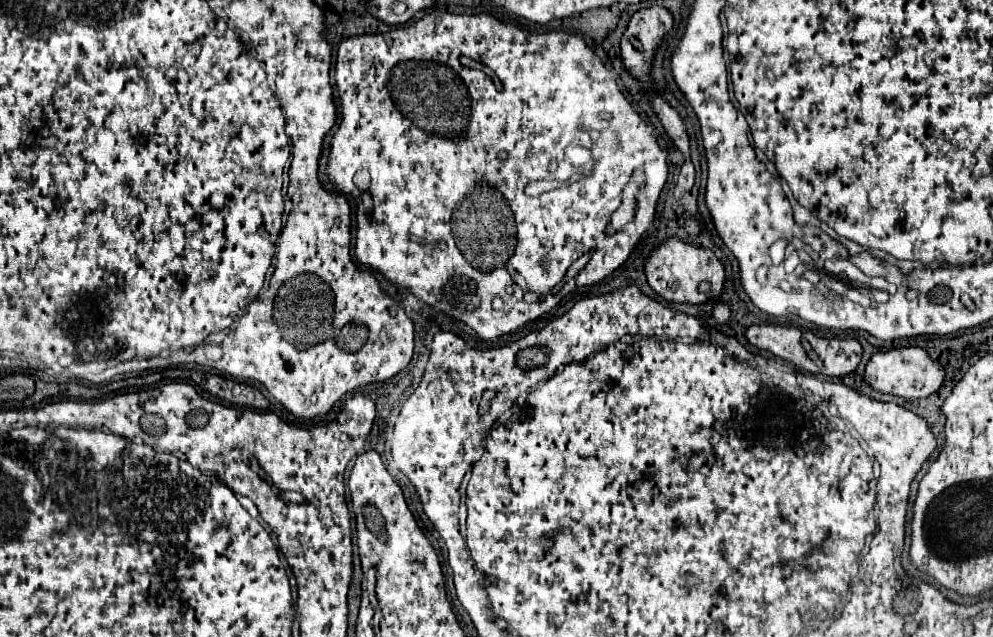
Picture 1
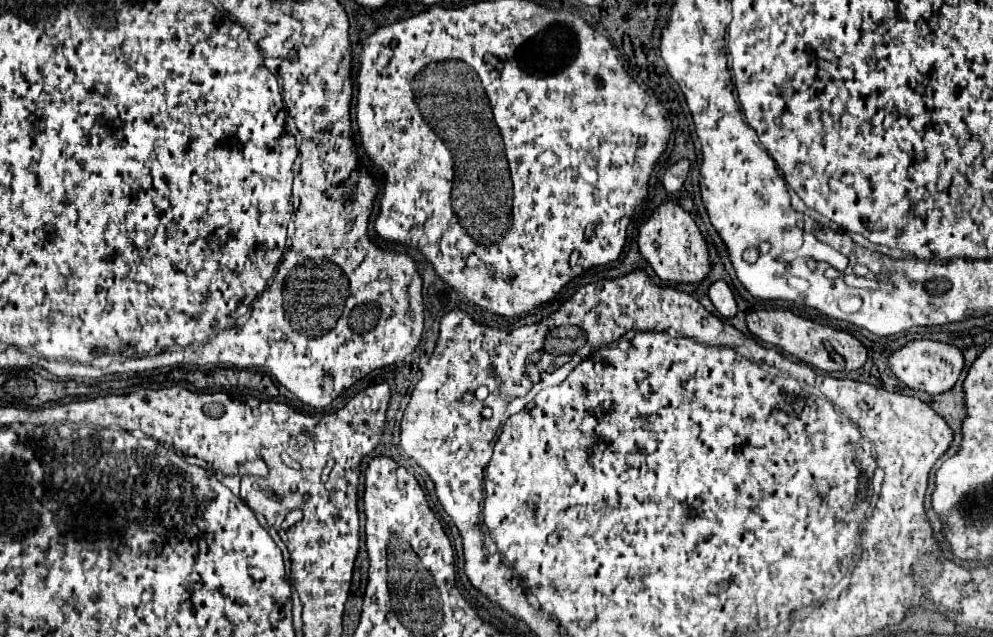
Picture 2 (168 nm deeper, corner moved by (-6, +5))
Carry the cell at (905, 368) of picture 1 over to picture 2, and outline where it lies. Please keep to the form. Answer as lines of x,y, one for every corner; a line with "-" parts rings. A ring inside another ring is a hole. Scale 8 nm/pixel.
911,341
889,357
889,365
893,373
897,375
897,379
901,379
907,387
915,391
925,391
929,395
939,395
939,393
949,391
957,383
963,371
963,353
959,347
949,345
949,343

